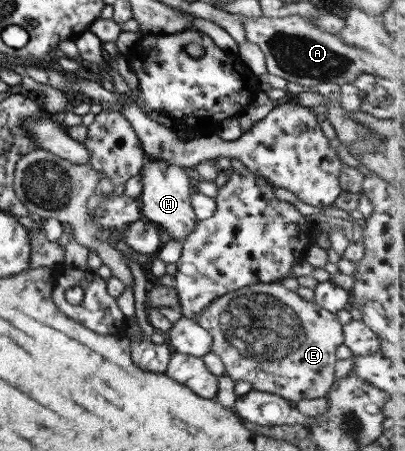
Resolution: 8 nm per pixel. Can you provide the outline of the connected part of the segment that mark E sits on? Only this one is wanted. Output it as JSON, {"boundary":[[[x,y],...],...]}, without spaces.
{"boundary":[[[254,283],[224,294],[199,314],[198,325],[212,337],[212,350],[224,363],[224,375],[248,382],[253,390],[281,396],[298,402],[325,398],[335,380],[337,348],[344,341],[343,325],[336,313],[286,290],[282,283]]]}

